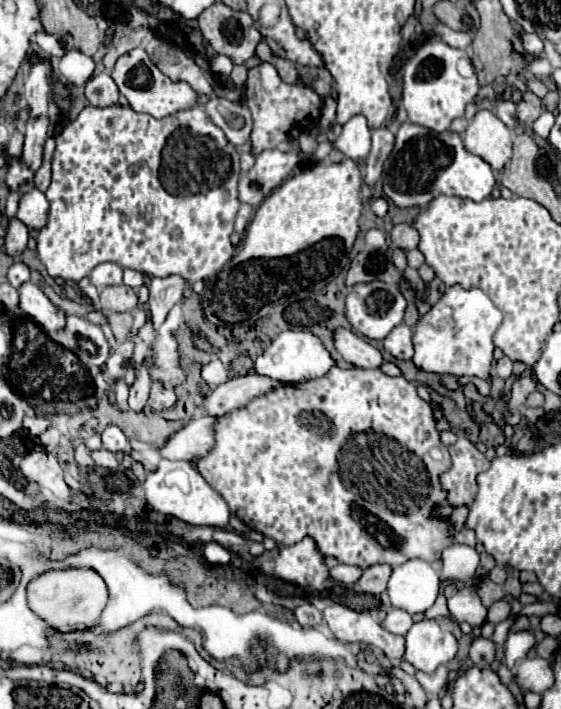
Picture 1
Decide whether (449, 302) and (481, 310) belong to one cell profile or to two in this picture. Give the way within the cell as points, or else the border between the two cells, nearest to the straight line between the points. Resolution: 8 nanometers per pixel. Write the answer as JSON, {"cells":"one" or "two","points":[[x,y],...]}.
{"cells":"one","points":[[470,299]]}

